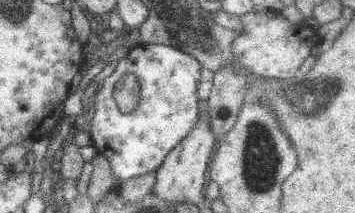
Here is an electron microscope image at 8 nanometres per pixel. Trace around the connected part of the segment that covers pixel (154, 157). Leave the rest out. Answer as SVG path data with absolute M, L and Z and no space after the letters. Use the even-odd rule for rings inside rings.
M138 44L135 45L128 56L120 59L113 73L106 77L98 86L94 94L94 114L92 115L90 127L90 145L97 149L97 155L104 156L110 164L112 173L116 177L113 189L120 189L120 185L128 178L144 175L151 171L157 171L176 144L179 144L203 110L197 95L201 76L201 64L192 55L184 53L172 46L160 44ZM125 73L133 73L138 78L140 85L140 102L130 114L122 115L114 100L114 87L120 76Z

